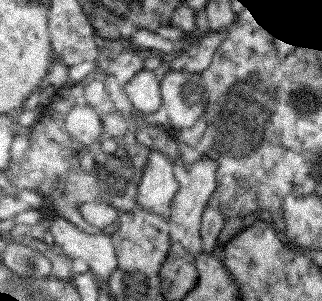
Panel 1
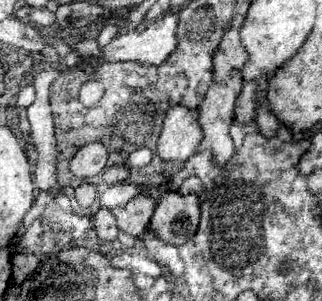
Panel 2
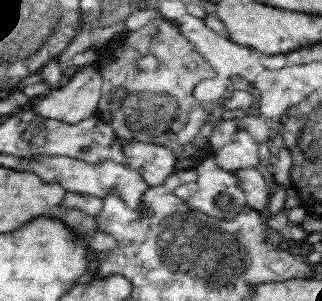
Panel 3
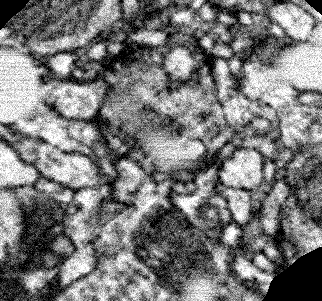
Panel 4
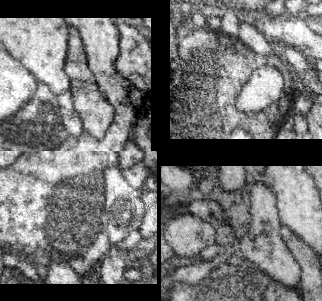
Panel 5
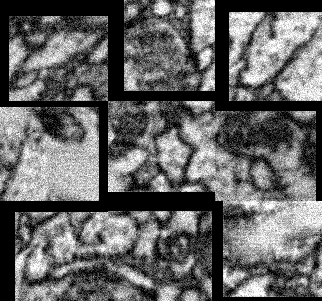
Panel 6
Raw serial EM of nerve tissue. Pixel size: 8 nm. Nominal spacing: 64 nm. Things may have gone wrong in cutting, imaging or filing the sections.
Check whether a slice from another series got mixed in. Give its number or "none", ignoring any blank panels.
none

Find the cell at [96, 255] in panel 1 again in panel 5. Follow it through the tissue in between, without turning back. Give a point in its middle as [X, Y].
[136, 63]

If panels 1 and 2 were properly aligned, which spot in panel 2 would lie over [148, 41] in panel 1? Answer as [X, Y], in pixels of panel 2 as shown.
[120, 264]

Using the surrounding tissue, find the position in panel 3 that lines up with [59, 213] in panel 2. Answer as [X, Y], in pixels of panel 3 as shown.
[271, 88]

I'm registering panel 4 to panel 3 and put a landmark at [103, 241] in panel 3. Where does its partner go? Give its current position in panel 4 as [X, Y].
[61, 239]

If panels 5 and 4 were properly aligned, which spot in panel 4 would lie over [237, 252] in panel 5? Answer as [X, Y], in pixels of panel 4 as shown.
[288, 142]

